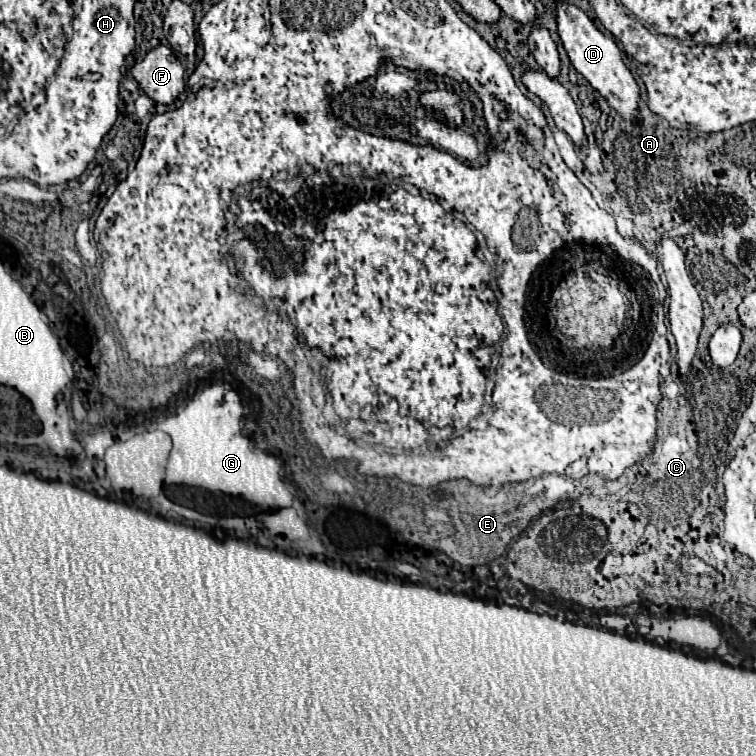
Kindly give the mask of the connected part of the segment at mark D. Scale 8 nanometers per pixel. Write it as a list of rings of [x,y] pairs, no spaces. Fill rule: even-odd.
[[[560,1],[556,5],[556,23],[558,23],[558,33],[562,39],[562,45],[572,61],[572,65],[576,67],[578,73],[584,75],[584,79],[626,119],[632,119],[636,115],[636,105],[638,105],[638,95],[640,89],[632,77],[632,73],[628,71],[628,67],[622,63],[622,55],[620,49],[616,47],[614,39],[604,35],[594,23],[592,19],[578,9],[572,3]]]

